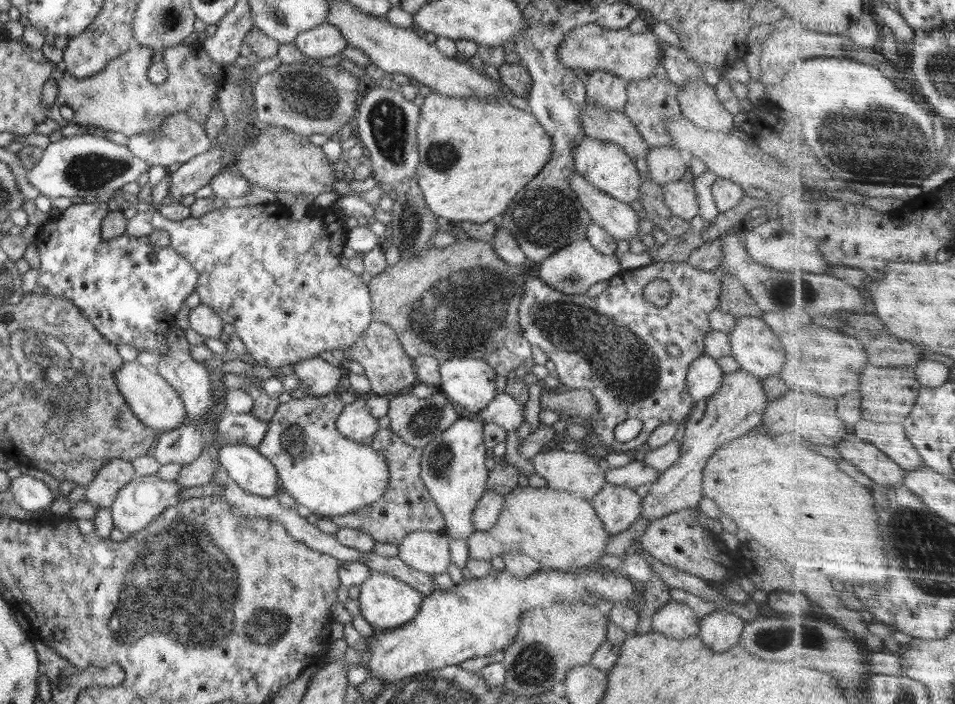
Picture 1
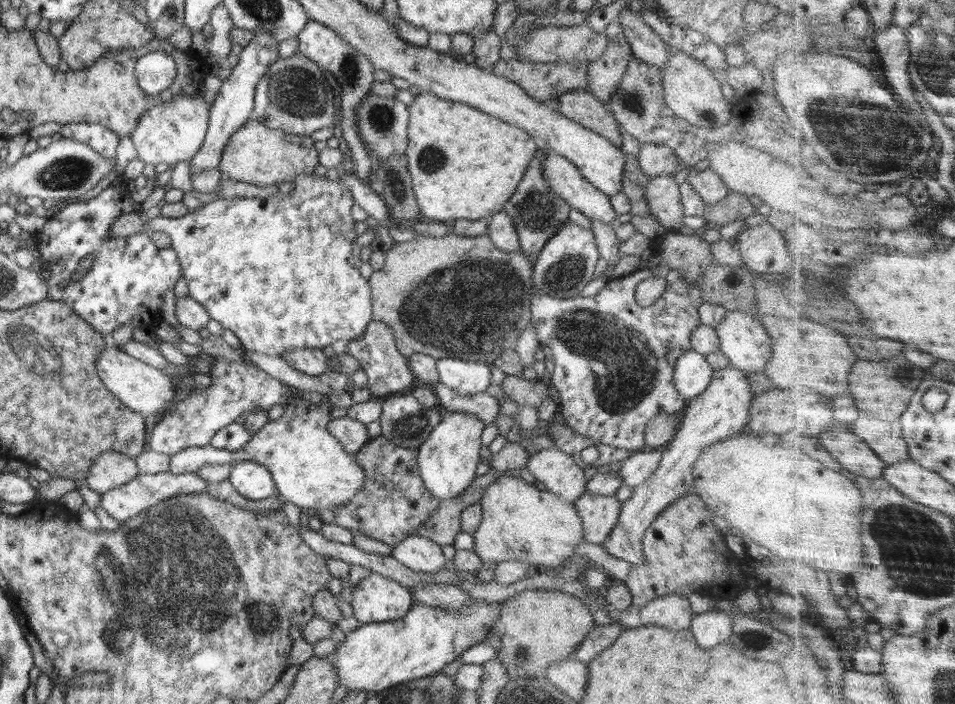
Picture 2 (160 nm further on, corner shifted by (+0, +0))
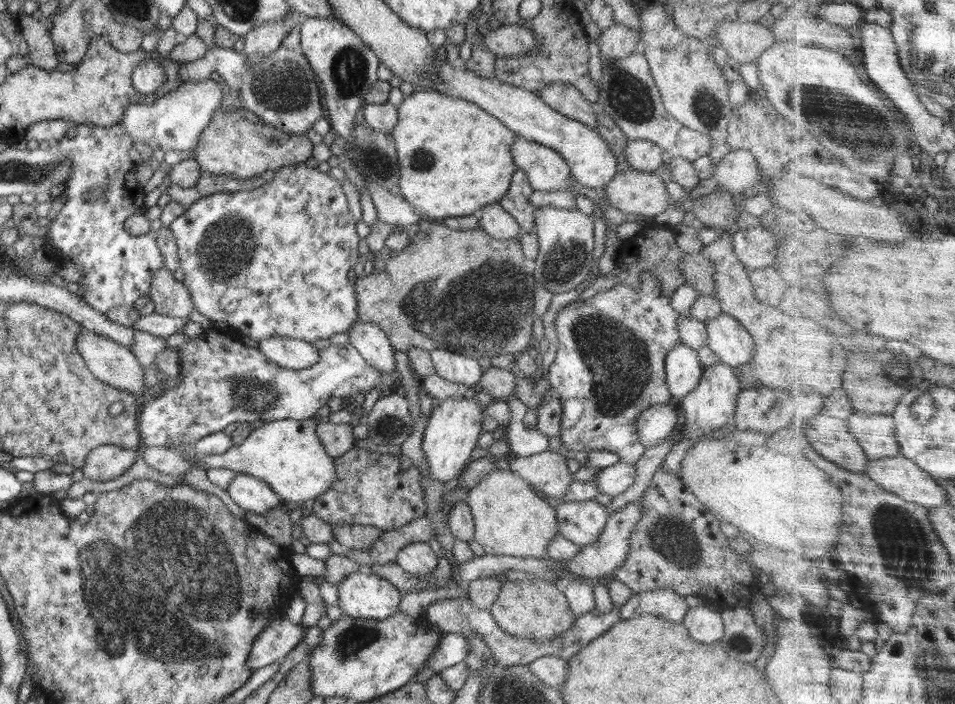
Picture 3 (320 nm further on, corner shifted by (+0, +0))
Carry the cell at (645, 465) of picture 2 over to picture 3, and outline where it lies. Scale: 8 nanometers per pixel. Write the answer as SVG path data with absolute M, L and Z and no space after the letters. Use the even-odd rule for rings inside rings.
M618 461L595 475L595 483L602 494L616 497L634 484L635 464Z

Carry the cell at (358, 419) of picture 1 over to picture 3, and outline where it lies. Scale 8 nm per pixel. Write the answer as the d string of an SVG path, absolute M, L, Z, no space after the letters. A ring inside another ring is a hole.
M327 422L318 424L316 432L328 456L335 459L354 447L353 444L356 438L352 435L352 429L353 424Z

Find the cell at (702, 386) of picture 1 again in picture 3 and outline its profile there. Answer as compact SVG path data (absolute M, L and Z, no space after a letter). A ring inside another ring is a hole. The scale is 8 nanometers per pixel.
M684 343L669 350L666 357L666 384L673 396L683 397L698 384L704 366L697 352Z

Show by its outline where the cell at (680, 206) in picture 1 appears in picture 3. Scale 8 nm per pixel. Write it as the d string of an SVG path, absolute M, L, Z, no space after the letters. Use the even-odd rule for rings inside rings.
M632 168L616 171L614 178L603 189L612 207L647 219L662 215L673 202L661 177Z

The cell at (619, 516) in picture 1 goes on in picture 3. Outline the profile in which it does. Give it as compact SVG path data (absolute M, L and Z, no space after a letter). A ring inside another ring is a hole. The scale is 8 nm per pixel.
M595 499L559 502L555 511L559 534L582 547L598 540L610 516Z

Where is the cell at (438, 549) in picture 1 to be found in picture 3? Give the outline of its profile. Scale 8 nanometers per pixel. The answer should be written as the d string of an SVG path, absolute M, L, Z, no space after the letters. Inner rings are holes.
M413 542L400 550L394 563L402 567L406 573L418 577L432 574L437 567L438 559L428 543Z

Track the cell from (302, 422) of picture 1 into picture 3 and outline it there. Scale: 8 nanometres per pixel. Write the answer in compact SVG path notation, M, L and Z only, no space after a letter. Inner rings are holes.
M313 418L306 420L274 420L252 429L238 446L218 454L196 454L196 461L204 470L232 469L257 476L270 485L279 498L290 507L299 506L310 498L316 498L332 486L336 480L334 458L328 456L316 432L318 424Z

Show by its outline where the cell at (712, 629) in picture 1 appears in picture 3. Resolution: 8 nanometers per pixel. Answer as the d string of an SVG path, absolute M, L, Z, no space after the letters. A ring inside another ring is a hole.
M705 604L690 607L684 616L683 626L692 639L702 644L720 642L724 635L720 608L708 608Z

